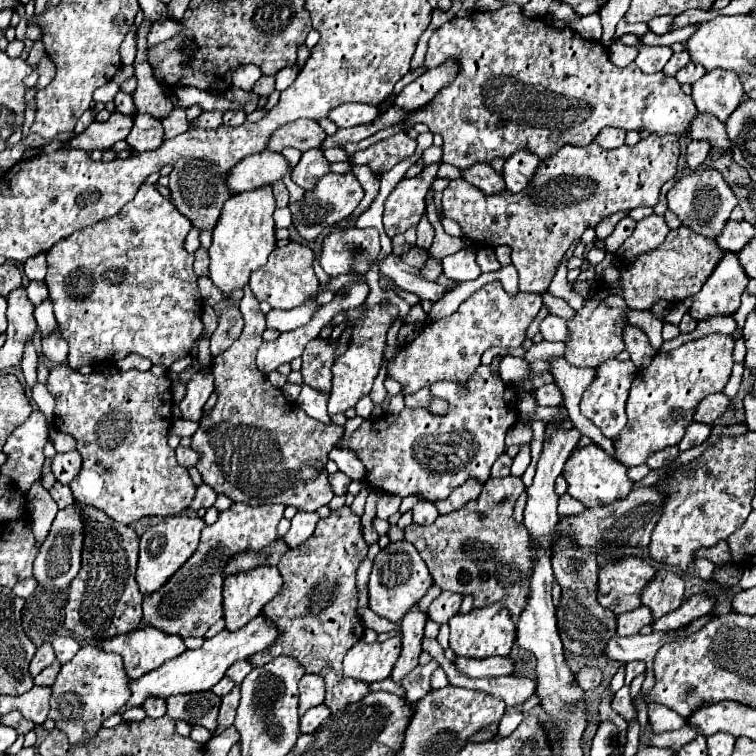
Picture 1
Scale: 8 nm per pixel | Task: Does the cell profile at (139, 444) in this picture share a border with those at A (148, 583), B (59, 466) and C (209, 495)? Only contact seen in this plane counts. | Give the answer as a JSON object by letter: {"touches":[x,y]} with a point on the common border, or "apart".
{"A":{"touches":[172,515]},"B":{"touches":[81,465]},"C":{"touches":[194,497]}}

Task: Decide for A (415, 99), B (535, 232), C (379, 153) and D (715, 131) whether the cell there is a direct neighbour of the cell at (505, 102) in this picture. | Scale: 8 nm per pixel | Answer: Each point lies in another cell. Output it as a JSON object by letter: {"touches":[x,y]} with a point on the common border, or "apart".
{"A":{"touches":[443,86]},"B":{"touches":[563,146]},"C":{"touches":[379,141]},"D":{"touches":[692,123]}}

